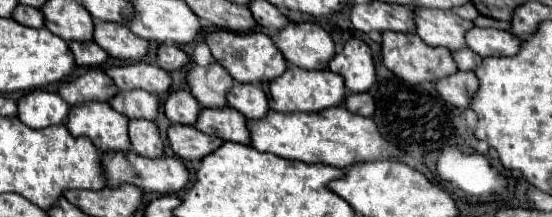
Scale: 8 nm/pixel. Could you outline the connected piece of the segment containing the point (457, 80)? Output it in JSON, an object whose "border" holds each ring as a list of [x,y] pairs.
{"border":[[[458,72],[436,82],[436,88],[446,102],[454,104],[460,110],[466,110],[472,102],[472,96],[480,88],[480,82],[474,72]]]}

